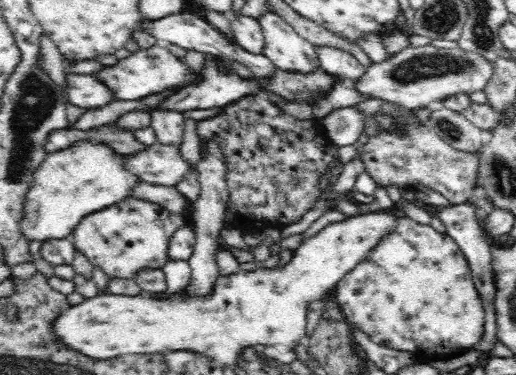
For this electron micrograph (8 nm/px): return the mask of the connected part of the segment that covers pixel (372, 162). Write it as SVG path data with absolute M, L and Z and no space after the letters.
M383 101L380 111L398 115L406 127L406 132L402 136L395 136L395 134L388 134L379 128L378 133L370 136L366 144L356 145L357 154L355 156L360 155L364 159L364 163L366 163L364 171L377 185L387 187L394 184L396 188L400 188L422 183L422 185L444 194L452 205L463 203L472 196L479 168L477 154L454 150L431 128L415 122L415 118L409 114L409 110L401 108L393 102Z

